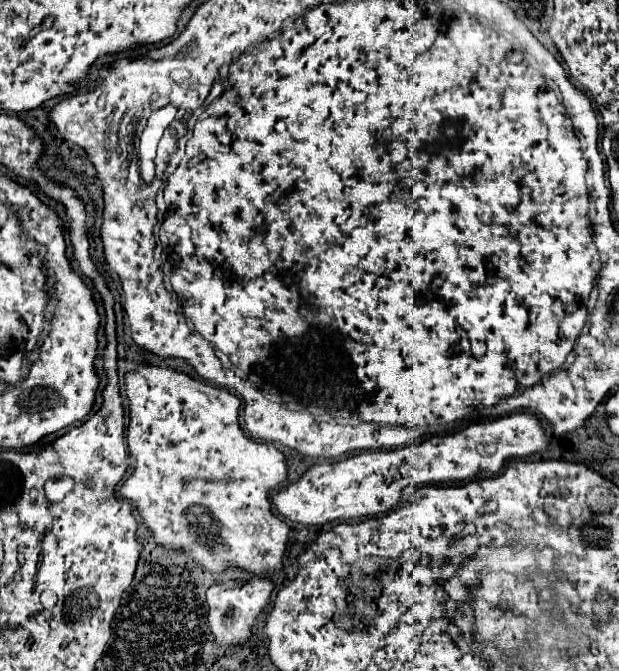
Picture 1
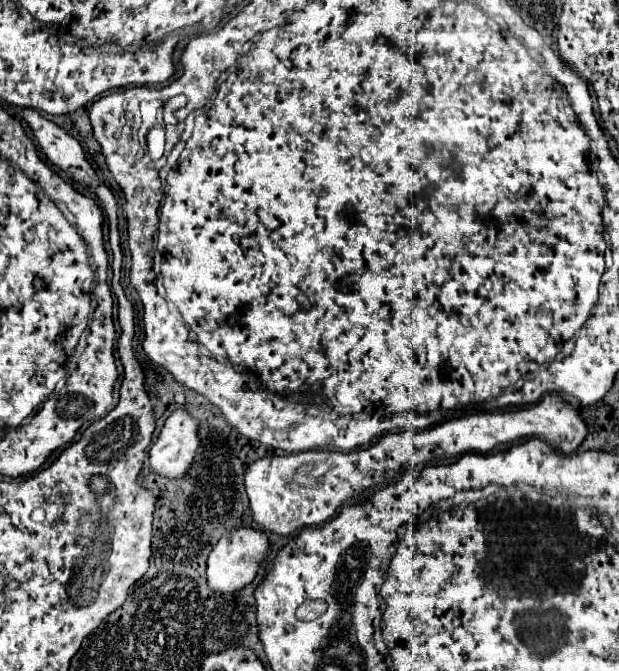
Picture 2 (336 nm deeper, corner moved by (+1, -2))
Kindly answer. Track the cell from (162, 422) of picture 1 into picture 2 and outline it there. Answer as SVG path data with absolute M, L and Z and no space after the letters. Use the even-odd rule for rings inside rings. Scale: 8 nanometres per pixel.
M184 394L176 396L176 412L168 416L156 444L150 448L150 468L156 474L182 480L198 452L198 422L184 408Z

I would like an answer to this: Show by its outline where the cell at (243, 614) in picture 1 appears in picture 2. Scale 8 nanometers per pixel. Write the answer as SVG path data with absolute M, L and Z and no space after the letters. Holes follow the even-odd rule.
M242 526L224 534L207 559L207 583L215 593L235 594L236 590L250 584L260 568L260 562L266 560L270 550L268 536L262 530L254 530L250 526Z

